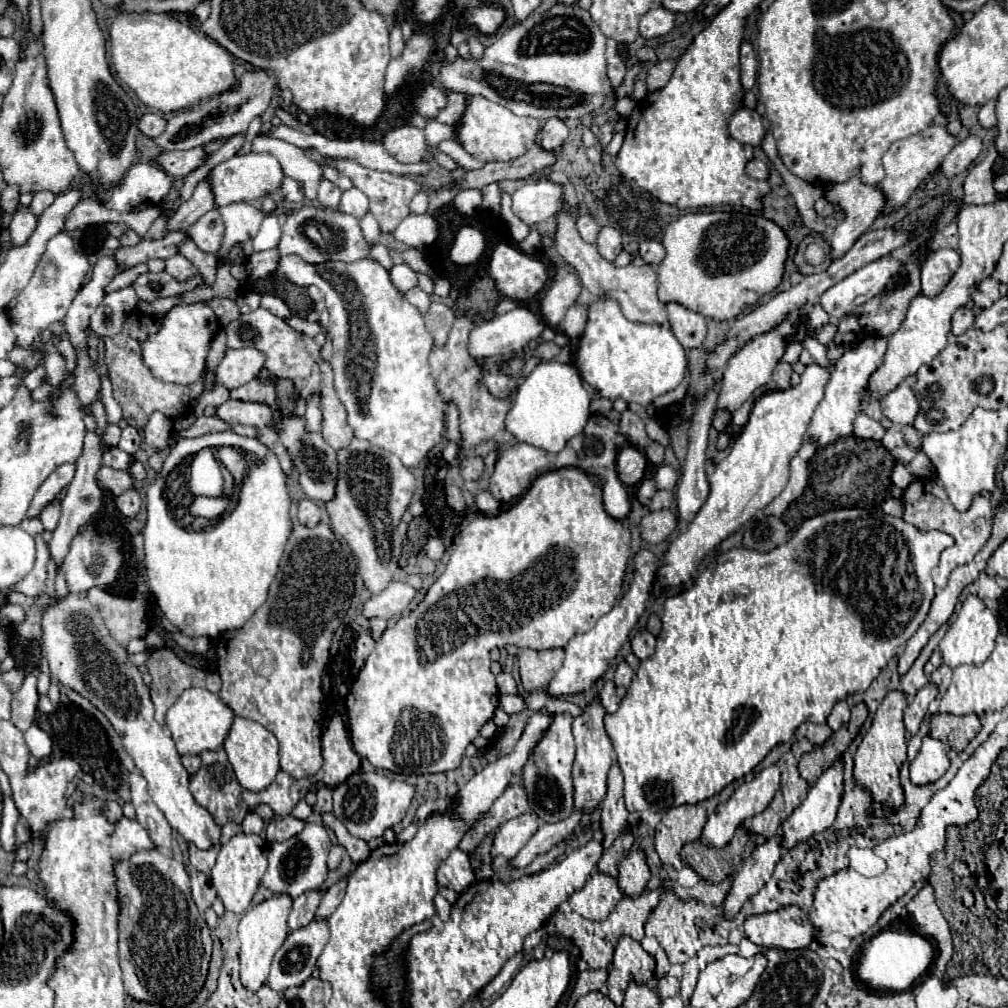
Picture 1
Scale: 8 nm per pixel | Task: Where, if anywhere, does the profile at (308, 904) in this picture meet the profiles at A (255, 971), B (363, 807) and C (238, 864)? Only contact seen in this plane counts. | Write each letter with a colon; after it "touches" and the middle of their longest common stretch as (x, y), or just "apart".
A: touches (288, 915)
B: apart
C: apart

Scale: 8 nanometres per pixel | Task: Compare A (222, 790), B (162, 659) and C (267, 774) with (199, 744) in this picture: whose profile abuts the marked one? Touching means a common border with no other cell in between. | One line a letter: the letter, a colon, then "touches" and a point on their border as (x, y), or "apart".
A: touches (210, 750)
B: touches (182, 693)
C: touches (229, 731)

